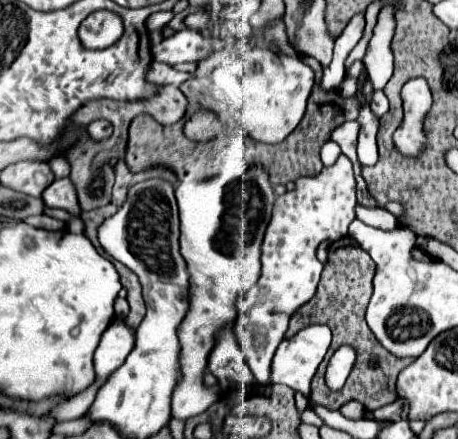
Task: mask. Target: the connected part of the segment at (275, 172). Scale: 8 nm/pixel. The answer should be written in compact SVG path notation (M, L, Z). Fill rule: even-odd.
M302 56L300 58L314 70L316 74L316 82L308 100L308 108L304 114L304 120L298 124L298 128L294 132L290 132L290 136L278 144L262 144L258 140L250 140L248 148L246 148L246 160L252 164L264 164L270 170L270 180L272 184L288 184L290 180L298 180L302 176L316 176L322 170L322 162L320 162L320 148L324 142L330 140L330 134L346 120L352 120L358 116L360 112L360 102L356 96L350 98L342 98L338 90L332 92L320 92L320 78L322 78L322 64L318 64L314 58L310 56Z

